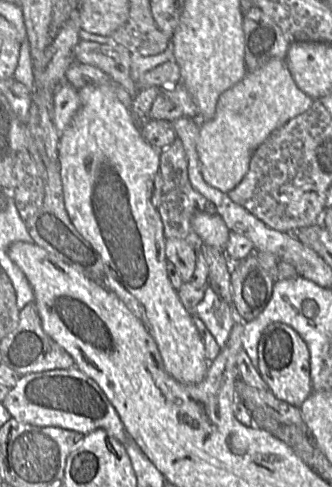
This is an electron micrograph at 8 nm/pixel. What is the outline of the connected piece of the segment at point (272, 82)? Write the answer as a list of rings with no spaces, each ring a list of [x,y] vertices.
[[[274,59],[254,71],[224,91],[217,102],[215,115],[207,121],[200,121],[197,154],[200,171],[205,182],[224,193],[234,189],[246,175],[254,151],[276,129],[292,118],[307,111],[315,100],[296,85],[285,59]]]

